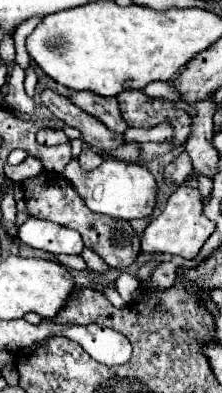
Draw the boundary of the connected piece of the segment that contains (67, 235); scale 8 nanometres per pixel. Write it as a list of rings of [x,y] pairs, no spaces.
[[[29,218],[25,224],[17,228],[17,236],[23,244],[31,248],[41,248],[51,254],[75,254],[81,256],[83,240],[79,232],[59,226],[55,222]]]

